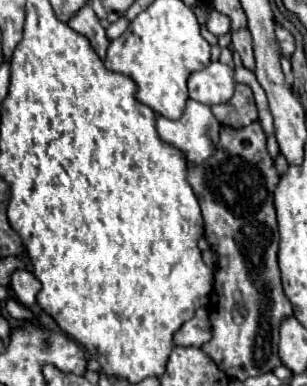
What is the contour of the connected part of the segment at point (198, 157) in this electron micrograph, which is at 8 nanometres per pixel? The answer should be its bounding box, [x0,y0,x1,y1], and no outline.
[158,100,220,164]

